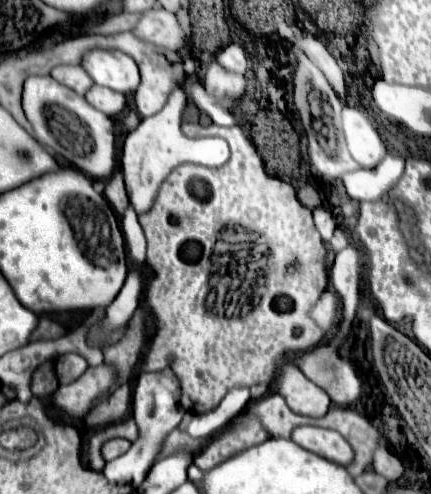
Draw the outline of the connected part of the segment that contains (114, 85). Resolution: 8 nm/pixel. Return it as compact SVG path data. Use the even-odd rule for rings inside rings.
M92 48L84 52L80 66L90 78L94 78L94 84L106 86L120 94L134 92L140 82L136 62L120 50Z

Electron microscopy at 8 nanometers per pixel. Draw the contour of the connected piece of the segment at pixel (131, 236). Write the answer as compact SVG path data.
M132 204L126 208L124 216L122 216L122 234L128 246L128 256L134 268L144 266L144 256L146 256L146 238L144 238L144 230L138 224L136 212L132 208Z

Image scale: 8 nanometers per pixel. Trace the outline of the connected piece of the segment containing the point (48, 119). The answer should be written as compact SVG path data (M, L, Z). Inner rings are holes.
M28 76L22 86L22 110L32 126L34 138L42 146L58 152L94 180L106 180L114 172L114 124L106 114L92 108L84 96L78 96L74 90L58 84L52 76Z

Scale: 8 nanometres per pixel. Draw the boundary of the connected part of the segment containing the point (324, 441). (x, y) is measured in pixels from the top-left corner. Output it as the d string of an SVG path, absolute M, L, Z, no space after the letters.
M298 426L292 432L292 440L304 450L310 450L340 466L346 466L354 458L350 444L334 430L326 430L318 426Z

